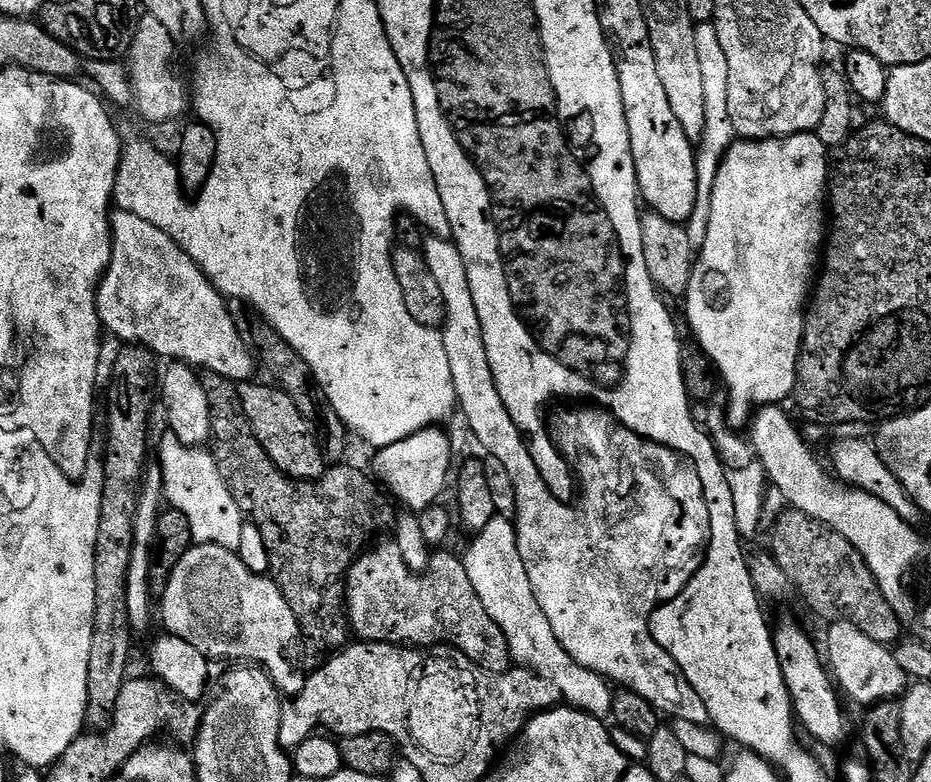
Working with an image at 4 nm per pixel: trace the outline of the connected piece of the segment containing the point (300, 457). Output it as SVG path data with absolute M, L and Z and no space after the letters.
M244 382L239 385L242 410L246 410L246 418L254 430L254 438L266 450L268 457L278 466L278 470L286 473L291 480L311 482L319 480L326 471L326 461L316 432L302 418L298 406L290 402L290 398L281 388L257 382Z

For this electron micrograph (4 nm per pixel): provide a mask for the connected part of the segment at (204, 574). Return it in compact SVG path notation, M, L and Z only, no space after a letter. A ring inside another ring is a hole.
M196 544L189 548L182 562L178 562L178 566L172 571L162 603L164 605L161 608L159 605L158 612L159 615L160 612L164 615L164 624L168 627L165 629L171 635L190 642L190 646L198 646L204 656L262 666L281 693L288 698L295 698L304 688L306 671L300 665L302 639L294 611L290 610L275 581L267 575L252 573L237 553L213 544Z

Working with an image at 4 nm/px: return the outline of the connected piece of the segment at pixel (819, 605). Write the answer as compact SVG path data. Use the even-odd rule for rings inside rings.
M793 508L784 511L774 526L770 551L790 578L795 593L800 594L805 604L824 622L844 619L874 642L889 646L897 643L904 632L903 624L881 594L860 551L833 528L818 523L809 515Z

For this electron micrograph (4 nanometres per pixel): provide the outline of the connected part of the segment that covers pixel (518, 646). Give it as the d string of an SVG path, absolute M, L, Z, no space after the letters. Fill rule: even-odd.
M494 522L471 537L472 545L468 553L463 553L462 559L466 566L466 574L470 574L470 582L474 582L474 590L484 592L482 606L486 606L486 614L498 622L502 634L512 645L512 658L519 667L529 668L539 676L550 678L554 686L558 686L561 697L571 707L588 712L592 716L608 718L612 715L613 685L603 676L596 680L588 680L591 672L586 666L574 662L566 650L552 636L548 621L535 618L536 599L533 590L524 592L524 576L526 566L516 568L518 555L518 538L515 536L514 544L508 544L508 522ZM572 664L580 665L582 672L572 672Z

